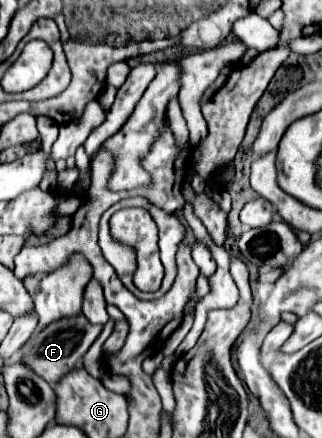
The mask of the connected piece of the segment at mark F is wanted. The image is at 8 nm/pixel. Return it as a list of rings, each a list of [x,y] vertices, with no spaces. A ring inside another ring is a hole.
[[[83,315],[61,319],[49,327],[45,327],[41,333],[33,335],[25,347],[23,347],[23,361],[35,369],[47,383],[55,385],[65,373],[71,373],[77,367],[77,361],[83,359],[87,349],[93,345],[97,335],[101,333],[101,325],[91,325]]]

